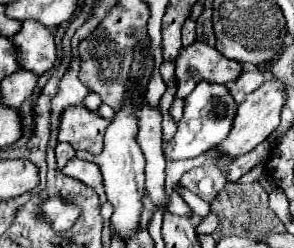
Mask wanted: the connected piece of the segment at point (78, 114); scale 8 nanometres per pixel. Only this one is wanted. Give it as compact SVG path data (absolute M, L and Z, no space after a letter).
M70 106L62 112L58 126L58 142L68 142L74 150L88 150L92 154L102 152L102 138L110 122L90 112L84 106Z

